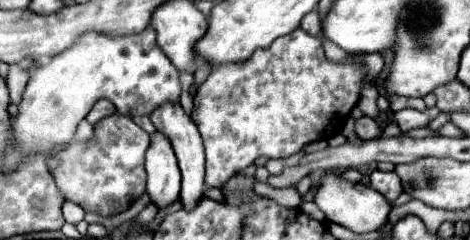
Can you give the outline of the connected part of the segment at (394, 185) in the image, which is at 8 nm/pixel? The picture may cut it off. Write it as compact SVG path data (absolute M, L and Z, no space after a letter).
M373 171L371 173L371 187L377 189L381 195L385 195L387 201L395 201L399 193L403 191L401 179L393 173L383 173L383 171Z

